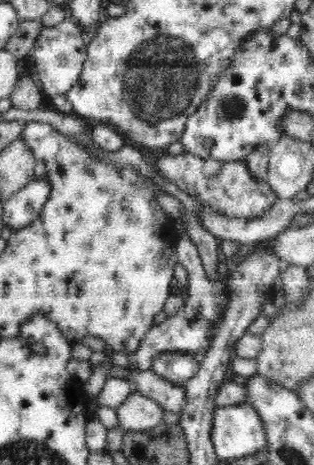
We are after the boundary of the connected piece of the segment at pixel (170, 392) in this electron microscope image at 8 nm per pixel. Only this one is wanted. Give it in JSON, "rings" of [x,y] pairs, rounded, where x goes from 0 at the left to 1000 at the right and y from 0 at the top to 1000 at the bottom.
{"rings":[[[484,791],[462,794],[417,794],[414,826],[433,832],[433,839],[455,847],[465,856],[481,856],[494,867],[506,869],[522,884],[548,886],[580,892],[586,873],[592,869],[592,839],[589,832],[551,826],[545,819],[500,806]]]}

